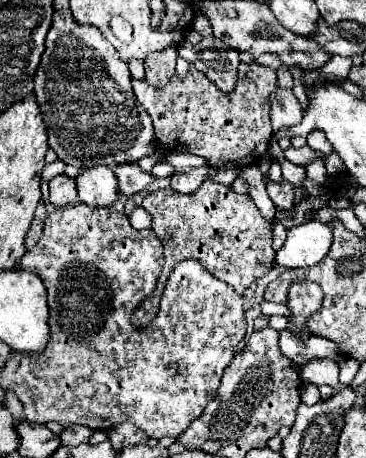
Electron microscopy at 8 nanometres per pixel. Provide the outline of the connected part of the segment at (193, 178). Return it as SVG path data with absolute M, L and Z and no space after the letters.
M193 168L189 172L175 172L171 176L171 188L181 194L195 192L201 182L207 178L207 168Z

